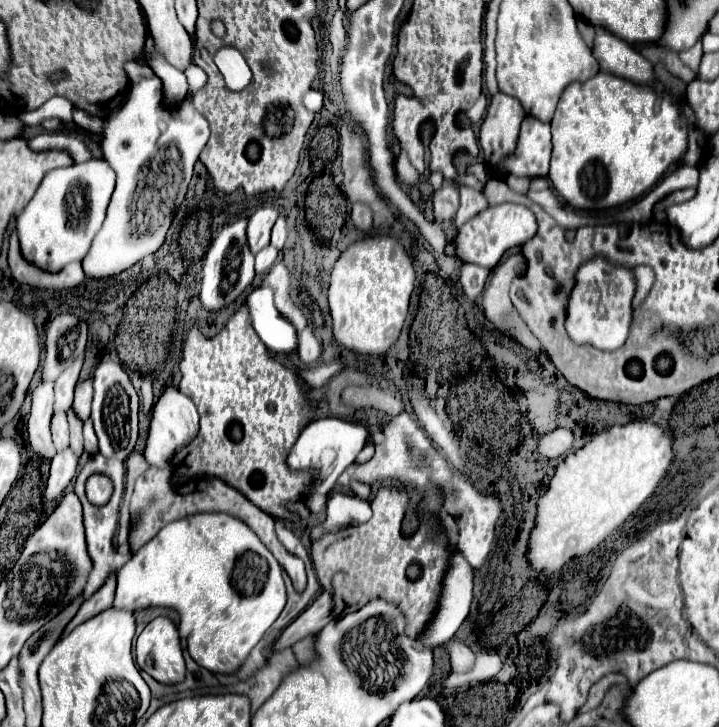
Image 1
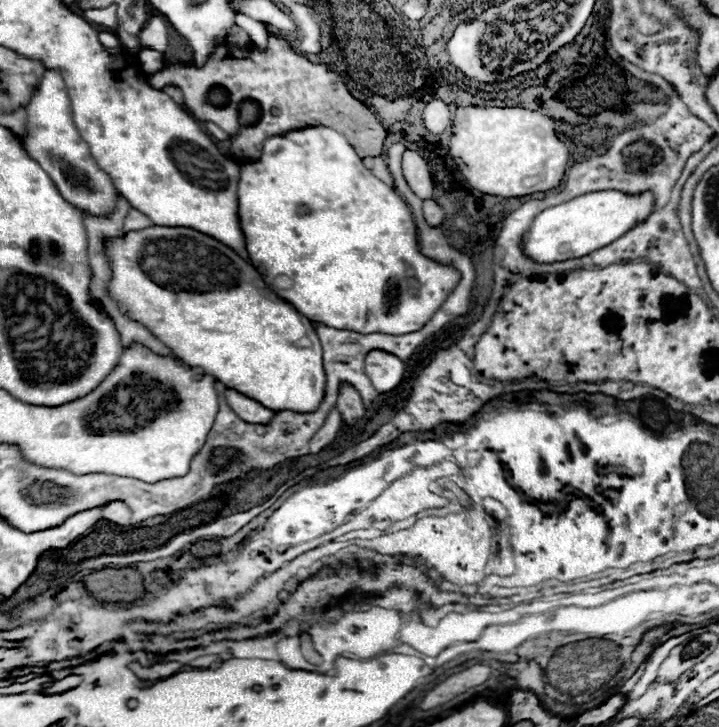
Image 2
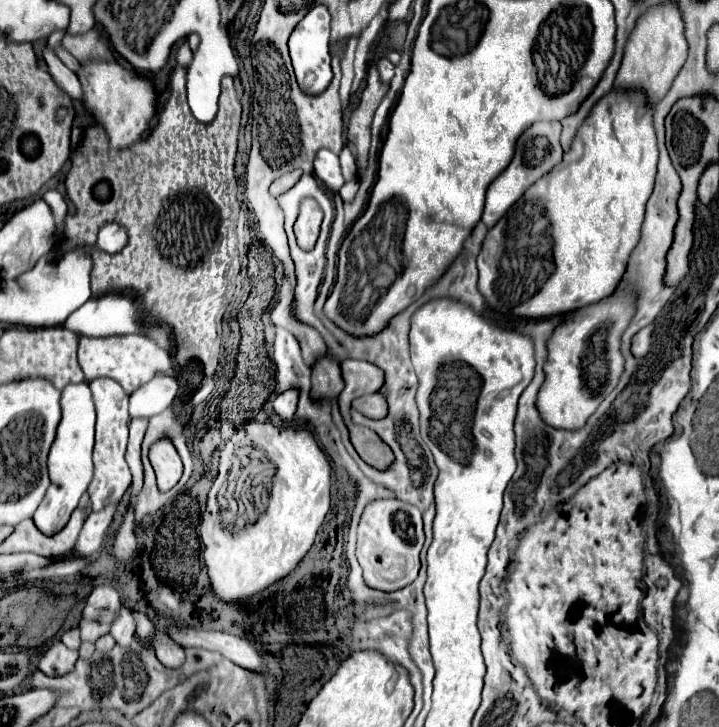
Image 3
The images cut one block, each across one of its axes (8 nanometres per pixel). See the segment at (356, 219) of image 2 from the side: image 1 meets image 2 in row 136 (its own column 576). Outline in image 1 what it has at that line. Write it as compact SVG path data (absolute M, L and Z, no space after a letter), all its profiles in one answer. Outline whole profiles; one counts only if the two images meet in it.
M594 256L578 268L574 280L576 284L566 308L566 332L570 340L574 344L586 344L604 352L618 350L626 342L632 322L630 304L636 292L636 278L632 268L618 266L604 256Z

